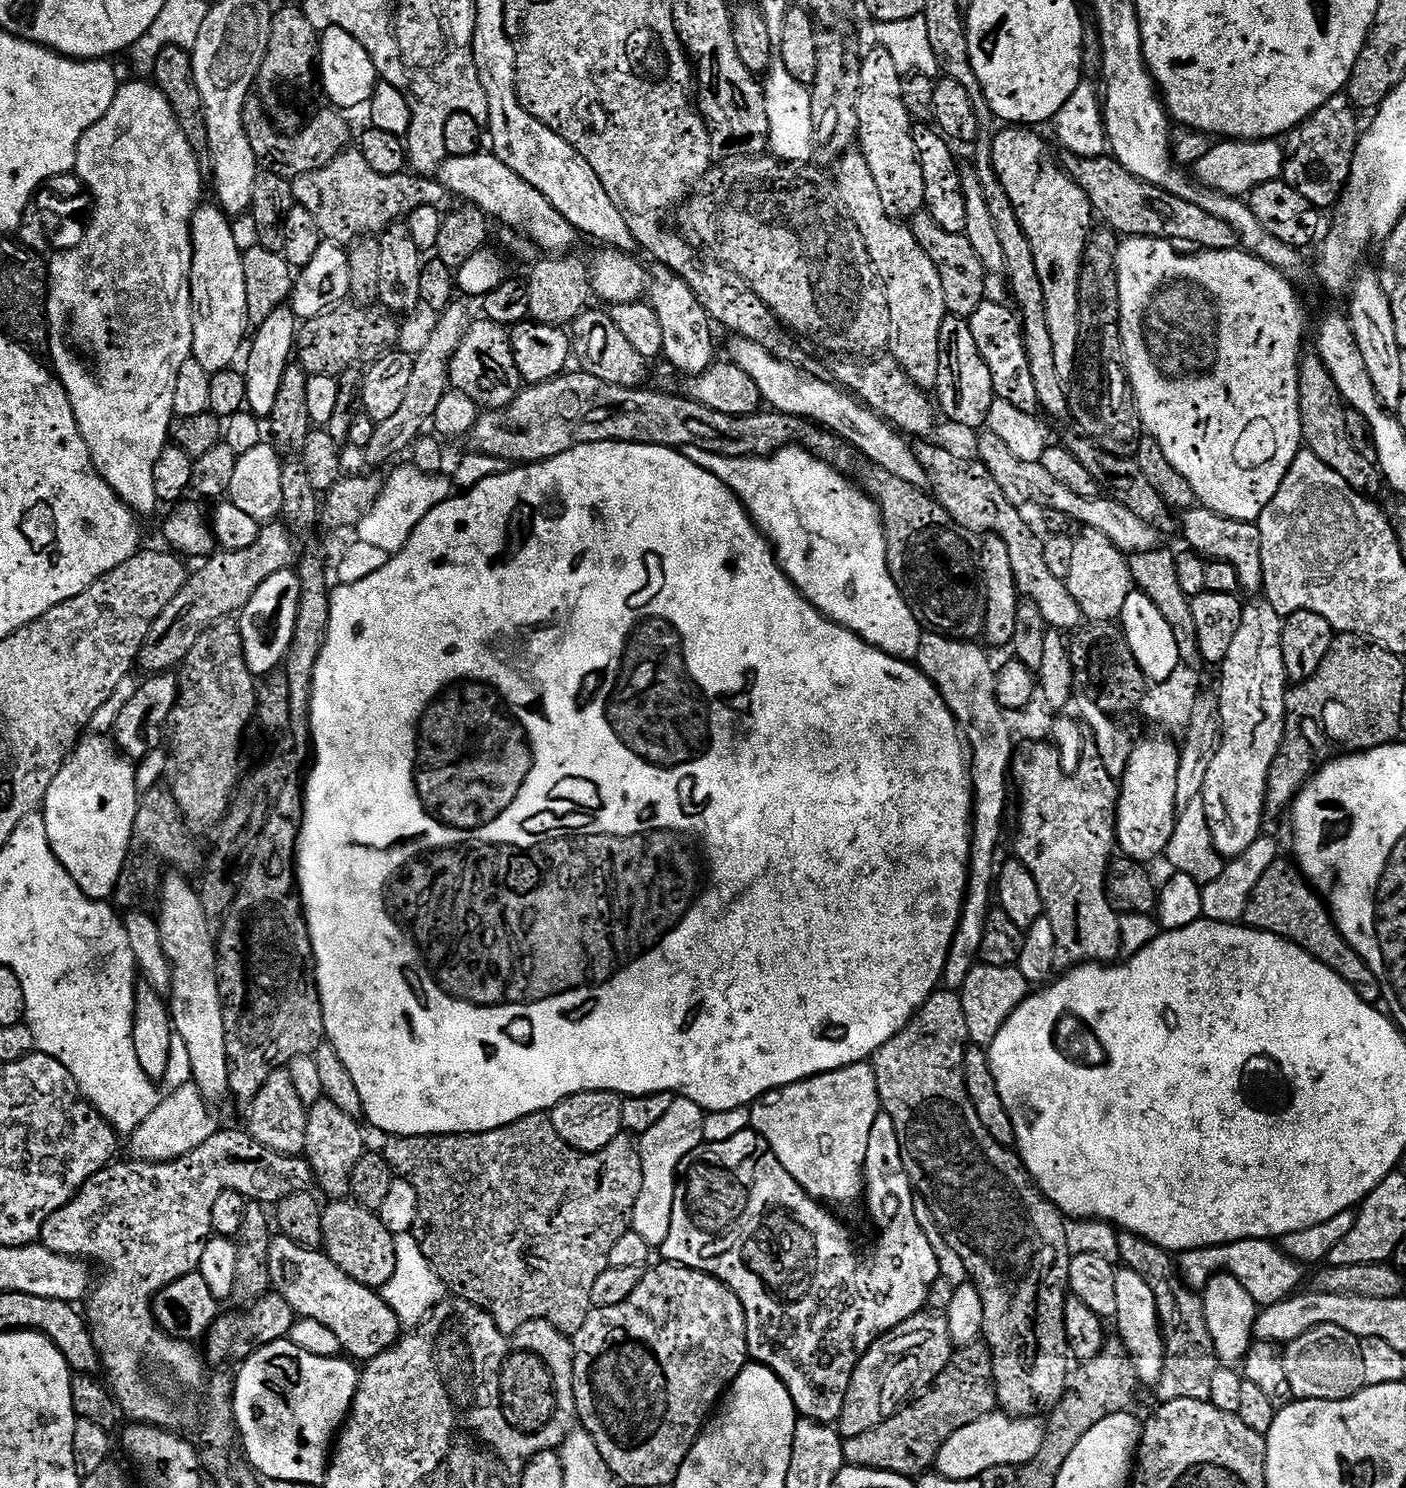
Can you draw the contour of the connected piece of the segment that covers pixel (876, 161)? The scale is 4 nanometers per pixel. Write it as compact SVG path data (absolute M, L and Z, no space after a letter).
M873 46L868 53L865 51L860 62L858 122L858 150L874 174L882 203L891 216L904 222L911 221L913 216L925 211L926 186L922 182L922 166L912 137L914 121L906 110L902 94L902 74L898 66L894 66L894 58L879 46Z

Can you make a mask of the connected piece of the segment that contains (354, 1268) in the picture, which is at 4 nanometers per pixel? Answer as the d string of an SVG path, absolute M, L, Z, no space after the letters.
M351 1198L332 1200L324 1208L322 1226L324 1242L322 1251L354 1282L362 1282L362 1286L382 1290L390 1278L394 1278L394 1266L397 1265L396 1237L386 1226L382 1226L379 1215L364 1208Z

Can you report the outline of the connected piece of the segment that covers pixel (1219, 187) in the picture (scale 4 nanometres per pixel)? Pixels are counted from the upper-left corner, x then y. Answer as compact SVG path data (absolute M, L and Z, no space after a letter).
M1275 139L1229 140L1213 143L1210 154L1194 165L1194 176L1205 189L1222 196L1247 197L1258 186L1274 182L1284 175L1284 150Z

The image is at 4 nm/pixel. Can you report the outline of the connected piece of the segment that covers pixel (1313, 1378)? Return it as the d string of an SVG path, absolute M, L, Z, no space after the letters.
M1323 1324L1284 1348L1286 1374L1290 1378L1293 1397L1302 1400L1345 1400L1366 1386L1366 1370L1362 1366L1361 1337L1342 1330L1342 1326Z

